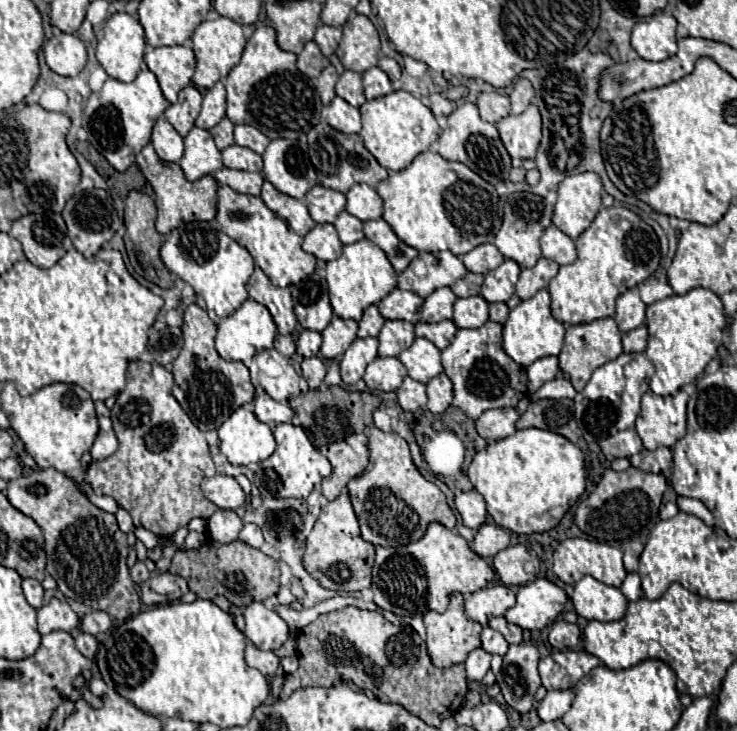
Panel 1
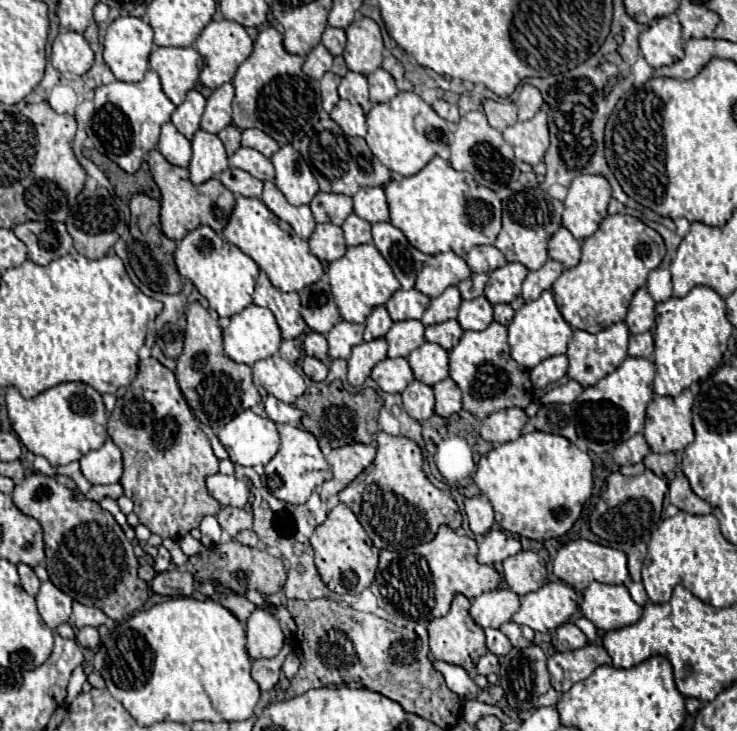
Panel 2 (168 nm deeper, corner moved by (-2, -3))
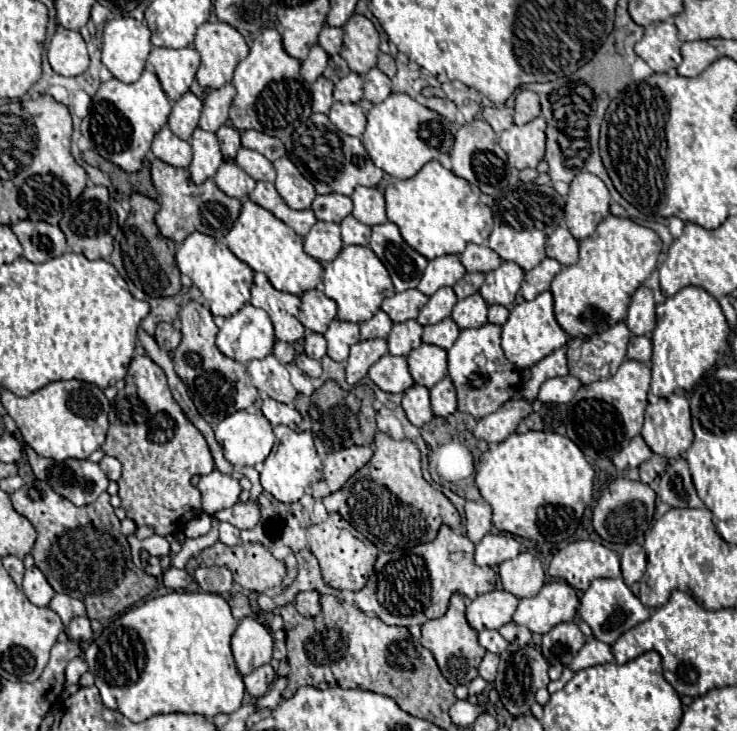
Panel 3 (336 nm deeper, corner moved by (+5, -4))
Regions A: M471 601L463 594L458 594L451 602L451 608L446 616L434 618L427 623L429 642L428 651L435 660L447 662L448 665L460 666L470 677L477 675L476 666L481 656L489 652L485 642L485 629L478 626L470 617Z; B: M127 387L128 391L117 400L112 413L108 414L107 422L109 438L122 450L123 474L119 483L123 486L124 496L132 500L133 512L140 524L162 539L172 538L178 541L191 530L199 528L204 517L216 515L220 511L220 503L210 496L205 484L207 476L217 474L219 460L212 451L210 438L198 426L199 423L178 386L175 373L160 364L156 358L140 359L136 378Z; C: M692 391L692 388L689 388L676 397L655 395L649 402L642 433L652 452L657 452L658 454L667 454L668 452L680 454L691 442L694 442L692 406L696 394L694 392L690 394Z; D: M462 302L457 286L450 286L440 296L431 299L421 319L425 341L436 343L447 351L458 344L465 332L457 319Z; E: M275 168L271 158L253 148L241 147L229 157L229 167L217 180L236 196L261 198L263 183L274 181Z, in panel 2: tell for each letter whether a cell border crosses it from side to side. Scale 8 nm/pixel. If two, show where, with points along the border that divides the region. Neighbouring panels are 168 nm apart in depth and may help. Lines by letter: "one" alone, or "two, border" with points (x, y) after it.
A: one
B: one
C: one
D: two, border (456, 319), (446, 319), (425, 327)
E: two, border (229, 167), (244, 169), (262, 183)

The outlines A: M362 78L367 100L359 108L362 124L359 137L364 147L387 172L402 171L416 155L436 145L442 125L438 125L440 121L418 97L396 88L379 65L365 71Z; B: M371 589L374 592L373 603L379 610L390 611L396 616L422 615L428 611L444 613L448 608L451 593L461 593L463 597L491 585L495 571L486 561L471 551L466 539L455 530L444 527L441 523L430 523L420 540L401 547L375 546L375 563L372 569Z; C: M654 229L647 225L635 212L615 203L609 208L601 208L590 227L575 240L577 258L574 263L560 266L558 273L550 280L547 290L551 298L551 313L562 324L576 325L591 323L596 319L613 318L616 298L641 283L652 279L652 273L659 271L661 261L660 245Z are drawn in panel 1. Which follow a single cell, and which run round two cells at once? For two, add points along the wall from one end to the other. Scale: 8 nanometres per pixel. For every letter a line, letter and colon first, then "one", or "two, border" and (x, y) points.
A: two, border (396, 89), (388, 94), (367, 100)
B: one
C: one

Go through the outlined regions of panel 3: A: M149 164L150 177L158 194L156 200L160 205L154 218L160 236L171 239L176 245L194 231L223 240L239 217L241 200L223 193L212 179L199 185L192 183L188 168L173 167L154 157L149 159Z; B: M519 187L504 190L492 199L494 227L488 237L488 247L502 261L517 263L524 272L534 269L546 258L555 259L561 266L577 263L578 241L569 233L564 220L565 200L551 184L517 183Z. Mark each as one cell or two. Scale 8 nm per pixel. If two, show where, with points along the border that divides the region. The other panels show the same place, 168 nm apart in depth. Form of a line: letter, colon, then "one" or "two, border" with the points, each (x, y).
A: one
B: two, border (562, 223), (546, 237), (544, 244), (546, 257)

